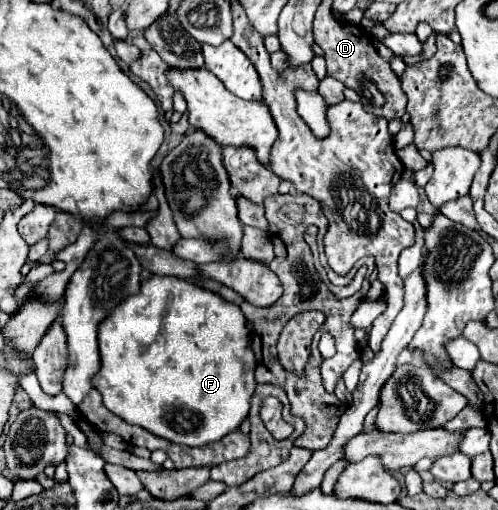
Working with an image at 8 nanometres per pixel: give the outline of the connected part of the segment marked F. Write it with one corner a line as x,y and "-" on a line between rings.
153,276
145,282
141,282
141,292
127,298
127,302
123,302
123,306
117,306
111,312
111,316
107,316
107,322
103,322
103,326
99,326
99,352
101,352
101,370
93,378
93,386
101,392
103,404
113,414
123,418
125,422
137,424
137,426
149,430
151,434
157,434
169,442
177,442
177,444
185,444
185,446
203,446
207,442
215,442
219,438
227,436
229,432
235,432
241,426
241,422
249,416
251,398
253,398
253,392
257,386
257,382
255,382
257,362
255,362
255,352
251,350
251,336
249,336
245,316
239,306
235,306
235,304
223,300
219,294
199,288
187,280
181,280
175,276

